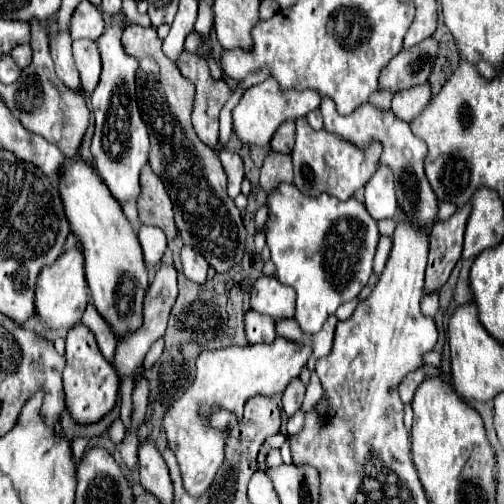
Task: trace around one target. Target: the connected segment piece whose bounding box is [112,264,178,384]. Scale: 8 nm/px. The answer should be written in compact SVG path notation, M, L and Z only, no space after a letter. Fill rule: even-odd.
M160 266L158 268L158 274L156 274L156 280L154 284L148 288L146 292L146 298L144 298L144 320L142 320L142 326L134 332L128 332L124 338L118 340L118 346L116 346L116 352L114 352L114 362L112 366L116 368L118 372L118 378L120 378L120 384L126 376L134 376L134 372L142 366L142 360L148 352L148 348L164 336L166 328L168 328L168 318L170 318L170 312L172 312L172 306L178 298L178 288L176 288L176 268L170 268L170 266Z

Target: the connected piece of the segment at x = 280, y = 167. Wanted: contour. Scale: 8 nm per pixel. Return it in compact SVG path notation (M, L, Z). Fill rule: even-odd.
M270 150L260 170L260 186L268 192L278 182L292 182L292 174L294 174L292 158Z

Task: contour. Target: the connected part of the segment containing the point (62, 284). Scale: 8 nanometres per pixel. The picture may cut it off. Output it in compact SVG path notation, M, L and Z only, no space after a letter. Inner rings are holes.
M74 246L40 274L38 284L36 284L36 316L50 330L72 328L74 324L80 322L82 312L88 304L86 288L88 286L86 286L86 276L84 276L84 258L82 258L80 248Z

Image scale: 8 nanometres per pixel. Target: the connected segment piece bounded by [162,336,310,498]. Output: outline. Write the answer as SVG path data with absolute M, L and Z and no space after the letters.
M276 336L274 342L270 342L270 344L254 344L254 346L244 346L244 348L230 346L230 348L222 348L222 350L206 350L206 352L202 352L198 356L194 382L168 408L168 412L164 416L164 422L162 422L162 428L164 428L164 434L166 434L166 446L170 450L176 450L175 455L185 490L188 490L196 498L204 496L210 490L218 470L224 466L224 458L226 458L224 450L226 450L226 444L228 444L228 432L230 430L228 428L218 430L218 428L212 426L212 410L216 406L226 408L226 410L234 412L236 418L240 420L240 414L244 412L244 406L246 406L248 398L254 398L254 396L268 396L268 398L280 396L286 390L286 386L290 384L290 380L300 374L300 370L306 364L308 358L310 358L310 350L302 348L296 342L288 342L288 340L284 340L280 336Z

